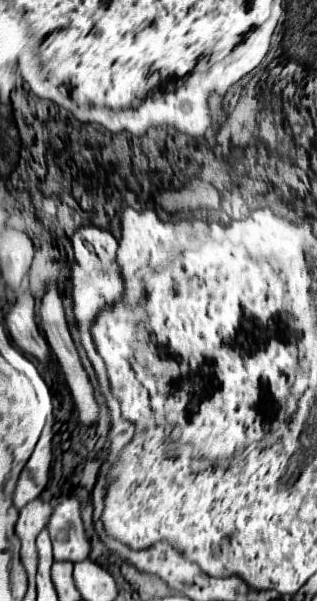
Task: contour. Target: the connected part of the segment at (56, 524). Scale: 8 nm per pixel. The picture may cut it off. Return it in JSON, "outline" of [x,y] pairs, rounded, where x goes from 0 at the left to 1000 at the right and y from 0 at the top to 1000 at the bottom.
{"outline":[[[237,827],[192,830],[148,867],[148,884],[161,890],[167,923],[180,933],[211,930],[243,937],[281,923],[281,900],[268,894],[249,834]]]}

